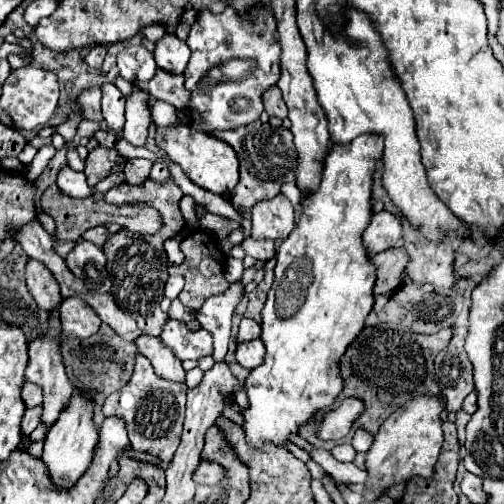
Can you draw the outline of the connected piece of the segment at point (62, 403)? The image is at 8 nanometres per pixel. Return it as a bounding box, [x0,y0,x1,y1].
[26,310,72,428]

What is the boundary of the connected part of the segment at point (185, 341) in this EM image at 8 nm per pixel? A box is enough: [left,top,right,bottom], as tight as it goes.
[160,320,214,360]

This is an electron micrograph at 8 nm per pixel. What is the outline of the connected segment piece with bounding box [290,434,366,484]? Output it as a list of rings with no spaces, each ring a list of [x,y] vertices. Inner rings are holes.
[[[292,434],[290,436],[290,442],[294,442],[298,448],[306,450],[312,460],[316,464],[320,464],[324,468],[326,474],[330,474],[336,482],[342,482],[342,484],[356,484],[356,482],[364,482],[366,480],[366,470],[364,468],[358,468],[356,464],[344,464],[344,462],[338,462],[328,450],[320,450],[320,448],[314,448],[312,444],[308,444],[302,436],[296,436]]]

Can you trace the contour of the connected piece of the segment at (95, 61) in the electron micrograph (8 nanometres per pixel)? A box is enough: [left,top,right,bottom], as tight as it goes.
[84,46,106,68]

